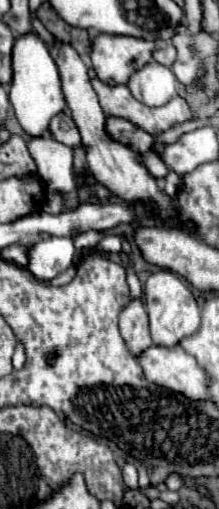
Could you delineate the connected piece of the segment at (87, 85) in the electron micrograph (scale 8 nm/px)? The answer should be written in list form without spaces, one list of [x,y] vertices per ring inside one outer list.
[[[53,39],[53,45],[49,47],[49,51],[51,51],[51,57],[53,57],[53,61],[55,61],[57,69],[59,69],[59,75],[61,75],[61,87],[63,87],[63,95],[65,95],[67,107],[71,109],[73,121],[75,121],[79,133],[81,133],[81,141],[83,141],[83,147],[87,151],[89,171],[113,195],[117,195],[117,197],[121,197],[125,201],[153,201],[153,205],[157,205],[157,209],[161,209],[161,219],[175,215],[173,199],[167,197],[165,191],[159,189],[157,179],[153,179],[147,173],[147,169],[141,163],[135,161],[135,153],[107,135],[107,131],[105,131],[105,115],[103,115],[103,109],[101,109],[101,105],[97,101],[97,93],[91,87],[91,79],[87,75],[87,65],[83,63],[81,55],[73,49],[73,45],[63,43],[59,39]]]

